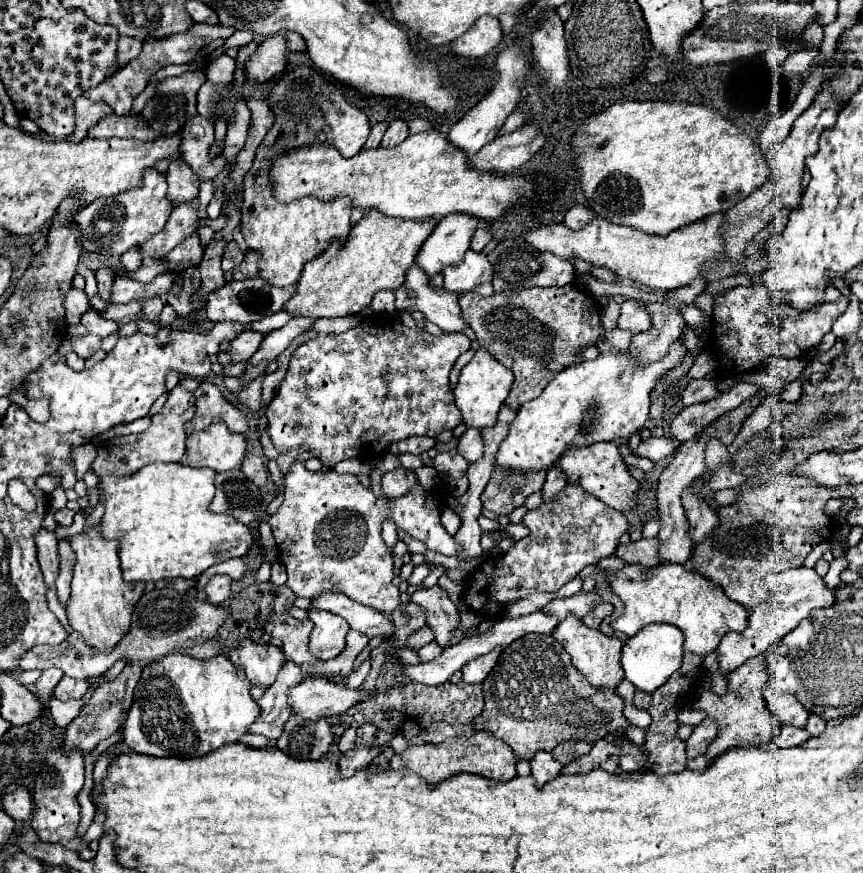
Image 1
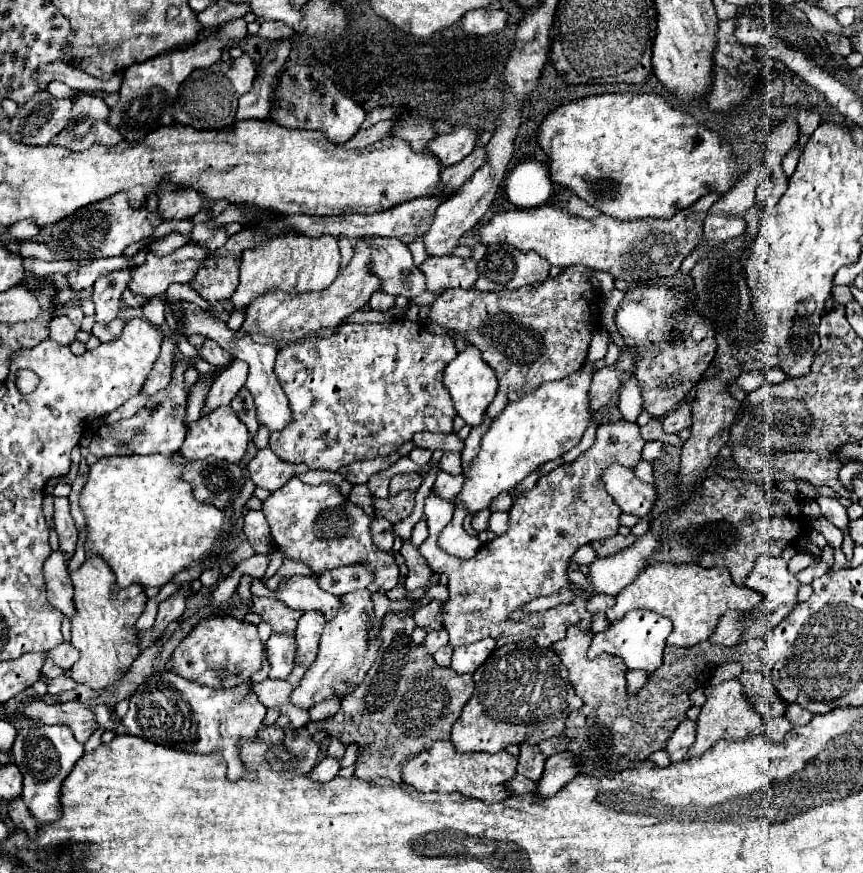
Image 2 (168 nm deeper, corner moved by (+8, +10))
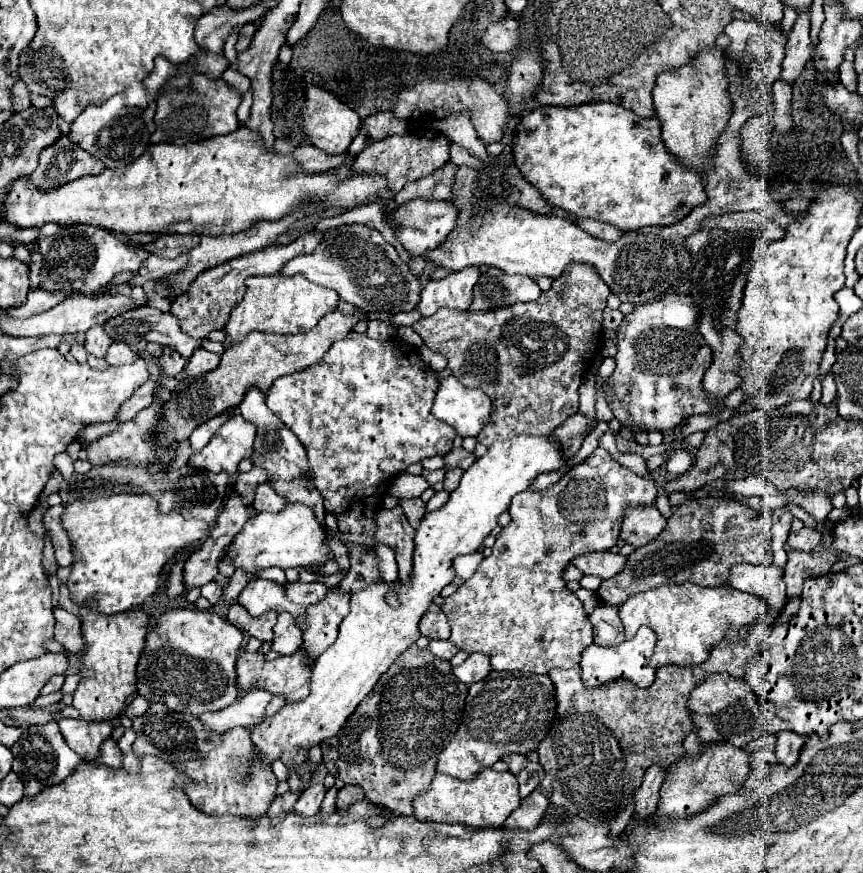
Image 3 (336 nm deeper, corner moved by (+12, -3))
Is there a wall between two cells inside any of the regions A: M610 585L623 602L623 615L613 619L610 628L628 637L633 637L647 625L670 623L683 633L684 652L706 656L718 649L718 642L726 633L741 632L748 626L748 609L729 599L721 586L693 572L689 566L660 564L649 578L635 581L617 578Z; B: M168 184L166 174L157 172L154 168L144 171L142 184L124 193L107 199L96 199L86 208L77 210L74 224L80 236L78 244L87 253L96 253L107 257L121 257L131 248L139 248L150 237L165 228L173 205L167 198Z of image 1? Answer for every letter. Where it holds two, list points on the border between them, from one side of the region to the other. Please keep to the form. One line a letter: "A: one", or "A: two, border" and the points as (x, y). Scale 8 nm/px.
A: one
B: one

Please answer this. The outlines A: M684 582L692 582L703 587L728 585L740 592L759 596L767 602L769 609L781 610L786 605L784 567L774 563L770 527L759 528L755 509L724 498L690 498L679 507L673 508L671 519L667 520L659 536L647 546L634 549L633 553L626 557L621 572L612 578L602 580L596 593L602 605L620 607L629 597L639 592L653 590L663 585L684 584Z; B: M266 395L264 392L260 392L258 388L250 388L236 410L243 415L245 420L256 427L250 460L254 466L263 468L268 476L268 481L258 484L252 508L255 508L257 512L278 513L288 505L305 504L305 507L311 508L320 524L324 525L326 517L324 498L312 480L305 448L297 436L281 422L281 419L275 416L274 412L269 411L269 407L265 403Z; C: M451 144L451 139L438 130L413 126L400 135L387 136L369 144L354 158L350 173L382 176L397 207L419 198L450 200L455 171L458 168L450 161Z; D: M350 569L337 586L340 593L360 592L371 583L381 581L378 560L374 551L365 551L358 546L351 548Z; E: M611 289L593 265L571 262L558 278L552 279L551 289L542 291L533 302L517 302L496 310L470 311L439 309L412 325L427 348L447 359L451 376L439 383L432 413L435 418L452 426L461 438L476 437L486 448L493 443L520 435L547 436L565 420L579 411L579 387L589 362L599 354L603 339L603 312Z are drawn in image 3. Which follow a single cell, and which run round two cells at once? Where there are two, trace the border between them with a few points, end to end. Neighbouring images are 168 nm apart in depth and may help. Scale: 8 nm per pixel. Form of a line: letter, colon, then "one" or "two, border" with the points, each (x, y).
A: two, border (773, 563), (736, 563), (729, 570), (728, 584)
B: two, border (268, 481), (278, 492), (288, 504)
C: two, border (449, 161), (430, 173), (408, 182), (393, 196)
D: one
E: two, border (452, 374), (467, 387), (479, 388), (490, 400), (489, 420), (476, 437)

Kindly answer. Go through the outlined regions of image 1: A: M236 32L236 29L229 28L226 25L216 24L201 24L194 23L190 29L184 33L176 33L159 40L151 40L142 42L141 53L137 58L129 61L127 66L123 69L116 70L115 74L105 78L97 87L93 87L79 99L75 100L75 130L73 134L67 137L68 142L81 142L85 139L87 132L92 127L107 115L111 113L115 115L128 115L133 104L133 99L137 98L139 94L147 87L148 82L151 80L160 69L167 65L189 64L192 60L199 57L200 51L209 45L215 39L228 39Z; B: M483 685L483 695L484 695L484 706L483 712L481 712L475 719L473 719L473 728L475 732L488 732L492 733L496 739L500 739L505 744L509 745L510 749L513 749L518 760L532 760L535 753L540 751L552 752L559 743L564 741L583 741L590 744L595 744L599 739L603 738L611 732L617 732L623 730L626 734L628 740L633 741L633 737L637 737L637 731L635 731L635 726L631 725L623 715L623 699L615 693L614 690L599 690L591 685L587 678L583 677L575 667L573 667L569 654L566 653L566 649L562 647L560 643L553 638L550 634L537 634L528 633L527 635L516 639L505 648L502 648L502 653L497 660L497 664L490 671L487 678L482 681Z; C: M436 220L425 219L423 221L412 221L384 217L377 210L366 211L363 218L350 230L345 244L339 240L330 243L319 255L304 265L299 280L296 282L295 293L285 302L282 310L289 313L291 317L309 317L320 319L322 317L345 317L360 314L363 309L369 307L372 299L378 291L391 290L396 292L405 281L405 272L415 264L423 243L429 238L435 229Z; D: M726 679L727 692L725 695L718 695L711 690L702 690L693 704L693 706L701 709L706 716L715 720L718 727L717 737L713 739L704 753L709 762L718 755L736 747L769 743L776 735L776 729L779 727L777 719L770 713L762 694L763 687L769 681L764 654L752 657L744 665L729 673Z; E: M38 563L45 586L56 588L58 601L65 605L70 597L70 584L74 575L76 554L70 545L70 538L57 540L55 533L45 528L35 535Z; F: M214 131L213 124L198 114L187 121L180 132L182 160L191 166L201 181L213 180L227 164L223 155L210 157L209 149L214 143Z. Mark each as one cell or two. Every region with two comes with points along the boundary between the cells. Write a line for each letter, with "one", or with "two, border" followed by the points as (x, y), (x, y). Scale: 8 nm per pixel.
A: two, border (82, 96), (84, 95), (95, 101), (103, 101), (113, 112)
B: one
C: one
D: one
E: two, border (58, 541), (59, 565), (55, 579), (56, 587)
F: one

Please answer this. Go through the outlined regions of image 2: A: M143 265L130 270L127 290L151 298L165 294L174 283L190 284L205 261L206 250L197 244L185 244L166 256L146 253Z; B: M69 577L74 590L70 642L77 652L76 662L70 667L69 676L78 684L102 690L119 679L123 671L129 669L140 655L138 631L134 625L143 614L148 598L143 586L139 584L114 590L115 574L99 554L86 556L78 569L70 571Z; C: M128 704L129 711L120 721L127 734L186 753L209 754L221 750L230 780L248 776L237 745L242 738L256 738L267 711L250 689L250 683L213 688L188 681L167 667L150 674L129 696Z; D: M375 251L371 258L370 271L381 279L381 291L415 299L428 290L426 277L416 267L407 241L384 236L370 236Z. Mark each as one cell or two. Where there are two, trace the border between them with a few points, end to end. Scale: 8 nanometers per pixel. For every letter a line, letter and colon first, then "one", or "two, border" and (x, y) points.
A: one
B: one
C: one
D: one

